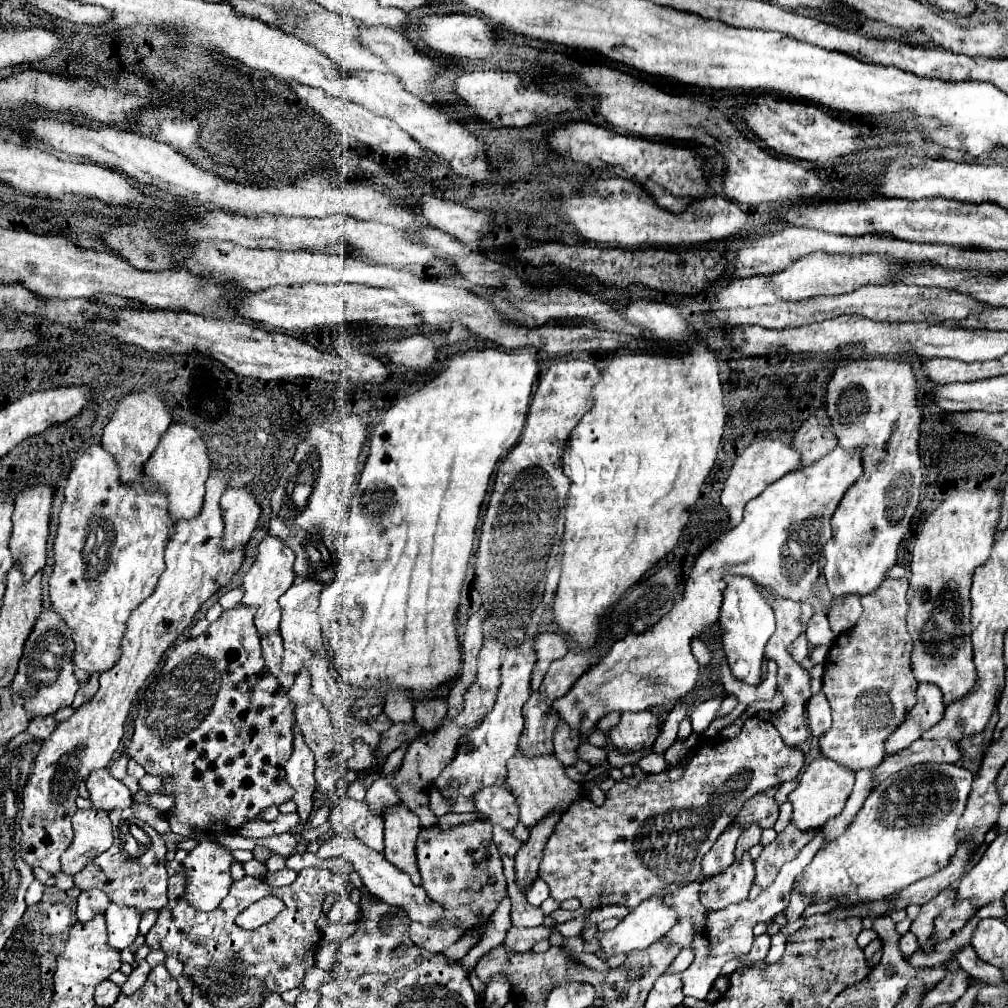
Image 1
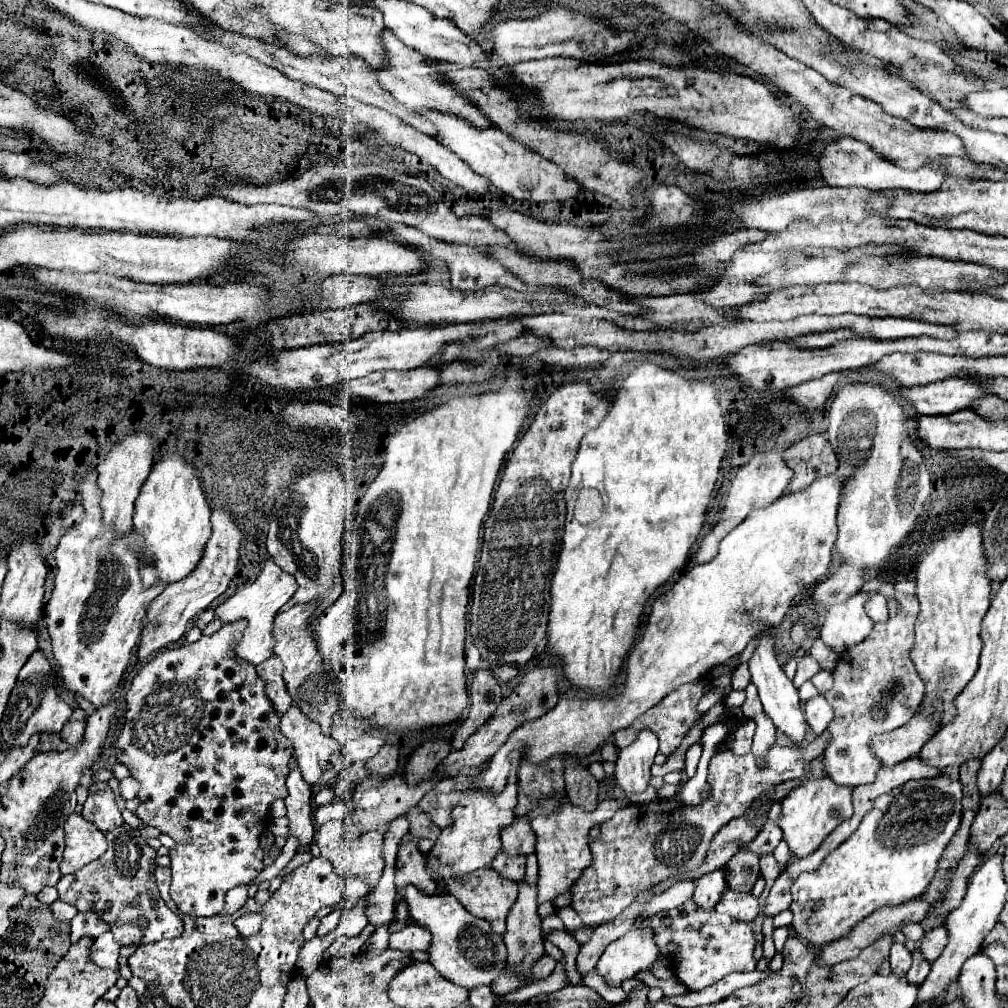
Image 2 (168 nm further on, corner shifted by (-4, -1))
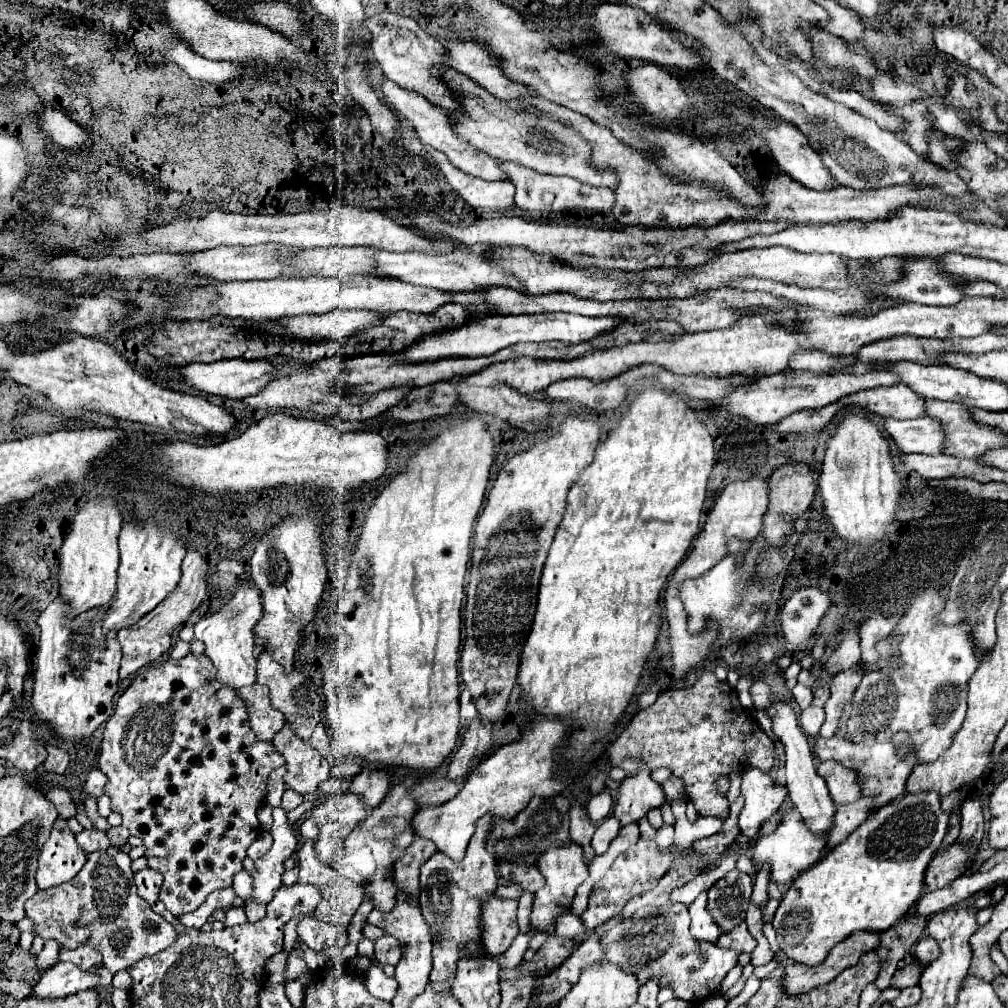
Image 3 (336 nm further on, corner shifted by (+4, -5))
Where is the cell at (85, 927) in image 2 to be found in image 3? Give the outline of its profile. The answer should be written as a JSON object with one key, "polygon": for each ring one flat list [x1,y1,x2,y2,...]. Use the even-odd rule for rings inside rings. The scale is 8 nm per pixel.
{"polygon":[[81,944,75,950,61,948,59,960,69,960,81,968,89,968,93,964,101,964,101,952,97,952,97,948,93,948,91,944]]}

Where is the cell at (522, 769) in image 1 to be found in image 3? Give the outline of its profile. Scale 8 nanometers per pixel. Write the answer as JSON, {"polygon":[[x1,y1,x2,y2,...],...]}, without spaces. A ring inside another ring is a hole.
{"polygon":[[571,840,565,842,561,848,553,846,547,848,545,852,541,852,537,866,541,870,541,874,545,876,545,886,539,888,535,892,535,900,533,900,533,912,531,912,531,924,537,930,545,930,545,932,553,932,553,922,561,912,567,912,571,906,571,900,575,896,577,886,589,876,589,868,583,856,583,848,573,844]]}

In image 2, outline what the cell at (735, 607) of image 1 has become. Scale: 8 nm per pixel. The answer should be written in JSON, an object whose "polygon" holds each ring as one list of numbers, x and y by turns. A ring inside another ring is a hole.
{"polygon":[[763,630,759,634,759,648,755,650,753,658,749,660,749,672,751,672,751,682,759,690,759,698,763,702,763,710,773,720,777,730,783,732,793,744,797,744,797,746,803,744,805,736,809,732,809,726,807,726,807,720,805,720,805,712,801,710,801,700,799,700,797,688,785,676,777,656,775,656,775,642,771,640,771,634,767,630]]}

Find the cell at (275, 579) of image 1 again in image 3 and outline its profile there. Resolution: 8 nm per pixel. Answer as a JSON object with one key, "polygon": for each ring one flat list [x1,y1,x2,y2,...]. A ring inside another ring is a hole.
{"polygon":[[255,584,237,588,233,598,217,612,205,614,197,624,195,624,195,638,205,642,205,654,213,660,217,668,217,678,231,686,231,688,241,688,249,686,257,678,257,660,255,660,255,642,253,642,253,628,257,620,261,618,261,592,257,592]]}

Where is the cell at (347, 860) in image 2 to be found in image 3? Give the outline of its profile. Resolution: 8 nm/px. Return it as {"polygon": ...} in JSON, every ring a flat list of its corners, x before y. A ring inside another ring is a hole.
{"polygon":[[307,840,303,844,303,848,297,852,297,866,299,866,299,882,319,886,319,890,323,894,323,900,319,902,313,916,317,916,317,918,321,918,325,922,333,922,333,924,339,924,339,926,347,928,351,916,355,914,355,910,359,908,359,904,365,898,365,890,361,886,343,886,343,876,337,870,333,870,329,864,321,864,317,860,315,840]]}

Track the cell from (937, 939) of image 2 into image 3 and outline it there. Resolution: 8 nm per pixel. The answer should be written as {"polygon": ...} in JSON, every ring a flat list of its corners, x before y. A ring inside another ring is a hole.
{"polygon":[[913,960,911,964,905,964,901,970,895,972,893,980,891,980,891,986,895,988,905,988,905,986,915,986,919,982,919,976,923,972,923,964,919,960]]}

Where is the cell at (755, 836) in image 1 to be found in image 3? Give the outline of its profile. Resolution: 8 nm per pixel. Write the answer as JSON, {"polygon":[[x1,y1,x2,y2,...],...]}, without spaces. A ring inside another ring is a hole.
{"polygon":[[739,870,729,872,709,888,707,908,723,932,735,928,745,918,751,890,753,880]]}

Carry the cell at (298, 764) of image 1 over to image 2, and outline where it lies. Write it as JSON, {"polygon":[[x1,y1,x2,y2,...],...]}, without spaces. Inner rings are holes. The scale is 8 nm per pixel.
{"polygon":[[291,768,287,776,287,820,289,836,299,840,299,848,313,842,313,824,311,824,311,786,305,784,299,768]]}

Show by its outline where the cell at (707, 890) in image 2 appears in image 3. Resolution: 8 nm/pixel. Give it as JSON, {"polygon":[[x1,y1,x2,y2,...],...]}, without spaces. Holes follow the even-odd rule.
{"polygon":[[701,892,693,904,689,904,689,916,691,916,691,936,699,942,715,942,721,934,717,924,713,924,713,918,707,910,707,892]]}

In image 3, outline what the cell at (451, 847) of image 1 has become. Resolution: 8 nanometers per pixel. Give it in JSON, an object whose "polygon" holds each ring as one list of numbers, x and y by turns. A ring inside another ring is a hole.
{"polygon":[[491,894,481,908,481,942,485,950,493,956,503,954,513,938,519,932,517,920,517,902,515,900,501,900,499,896]]}

